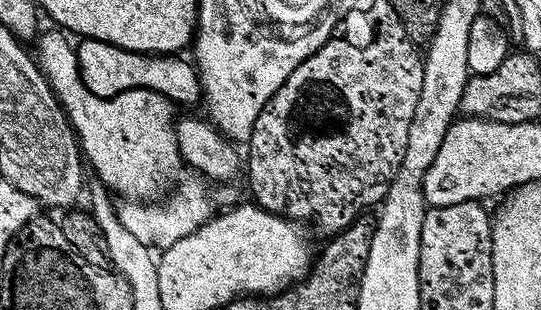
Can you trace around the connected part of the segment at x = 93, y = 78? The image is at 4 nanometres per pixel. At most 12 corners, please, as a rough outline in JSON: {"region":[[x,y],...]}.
{"region":[[85,37],[78,77],[114,97],[150,89],[201,100],[198,70],[175,53],[139,53]]}

